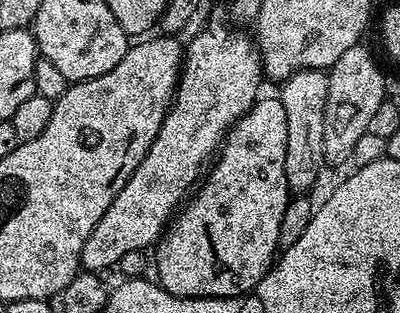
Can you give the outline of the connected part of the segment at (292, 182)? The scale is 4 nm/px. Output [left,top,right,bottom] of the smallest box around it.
[278,70,328,192]

